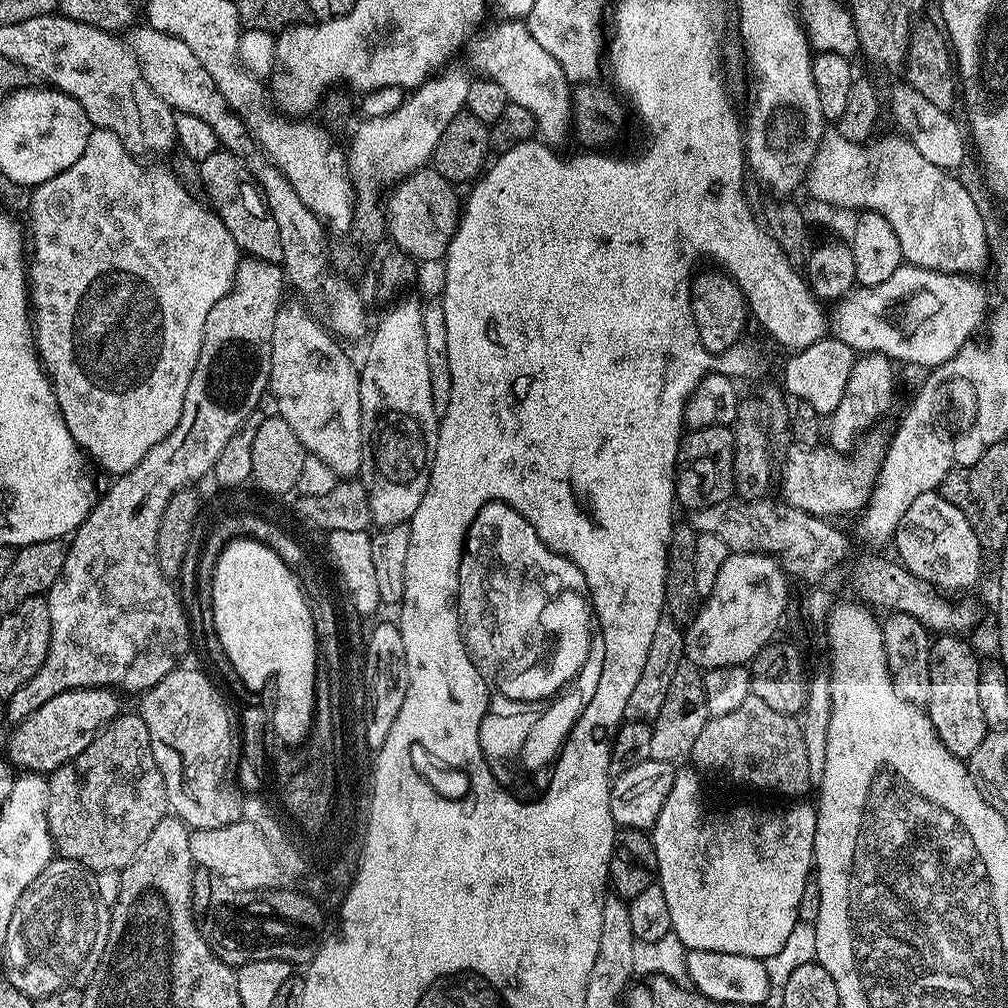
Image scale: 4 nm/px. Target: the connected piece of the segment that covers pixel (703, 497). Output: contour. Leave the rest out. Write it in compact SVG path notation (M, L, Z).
M710 426L689 431L681 439L676 459L676 500L687 510L714 506L733 499L734 438L731 427Z

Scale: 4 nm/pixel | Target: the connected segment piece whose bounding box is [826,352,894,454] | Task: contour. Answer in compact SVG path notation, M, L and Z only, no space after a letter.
M870 352L854 360L842 400L830 415L832 425L826 428L827 443L837 452L847 453L869 429L879 425L876 423L887 414L892 404L892 368L893 361L880 352Z

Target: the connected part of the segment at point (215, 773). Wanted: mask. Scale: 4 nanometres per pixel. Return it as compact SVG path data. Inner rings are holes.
M178 666L139 697L138 715L142 722L146 722L146 730L150 734L150 750L154 754L154 762L158 762L158 770L162 770L169 809L189 829L226 826L242 816L241 793L234 783L234 760L232 764L232 720L215 686L198 669L184 667Z

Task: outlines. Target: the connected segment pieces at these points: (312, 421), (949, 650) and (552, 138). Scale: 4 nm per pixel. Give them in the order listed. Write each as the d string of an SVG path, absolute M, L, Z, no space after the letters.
M285 299L274 314L270 396L276 399L275 411L298 434L305 453L322 458L338 478L352 478L362 466L360 374L332 333L308 313L309 305L295 299Z
M940 634L931 641L930 650L930 698L926 705L926 715L940 736L940 741L950 750L950 754L967 758L982 746L990 729L982 718L982 706L978 703L978 678L982 667L976 661L976 652L967 644L967 639L956 634Z
M520 20L500 22L473 48L472 64L480 71L477 73L481 77L498 82L498 86L506 90L511 103L520 104L534 114L537 133L549 145L560 146L556 144L563 142L568 123L574 120L574 92L562 66L558 66L558 62L554 62L538 42L534 42L527 23Z

